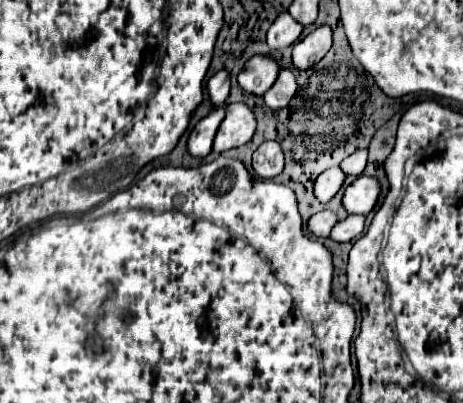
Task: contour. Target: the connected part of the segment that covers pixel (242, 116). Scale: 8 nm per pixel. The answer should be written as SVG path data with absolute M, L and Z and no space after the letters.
M228 104L226 118L222 120L218 134L214 138L214 152L224 152L230 148L238 148L254 136L256 118L254 112L246 104Z

